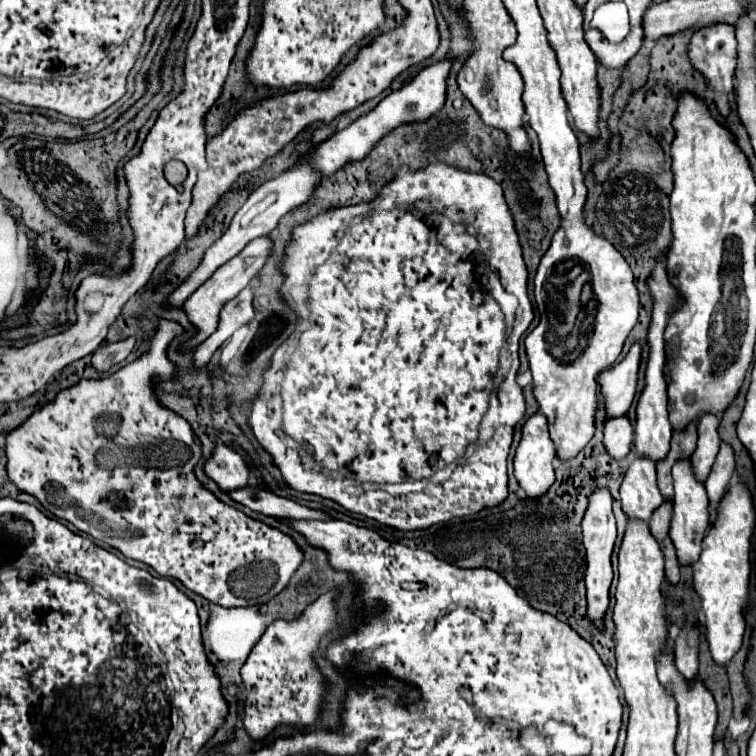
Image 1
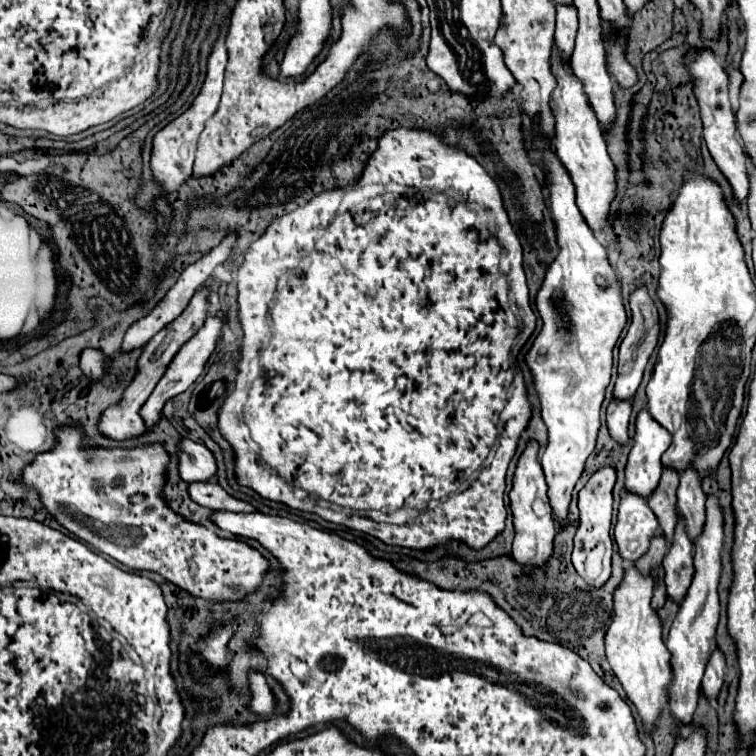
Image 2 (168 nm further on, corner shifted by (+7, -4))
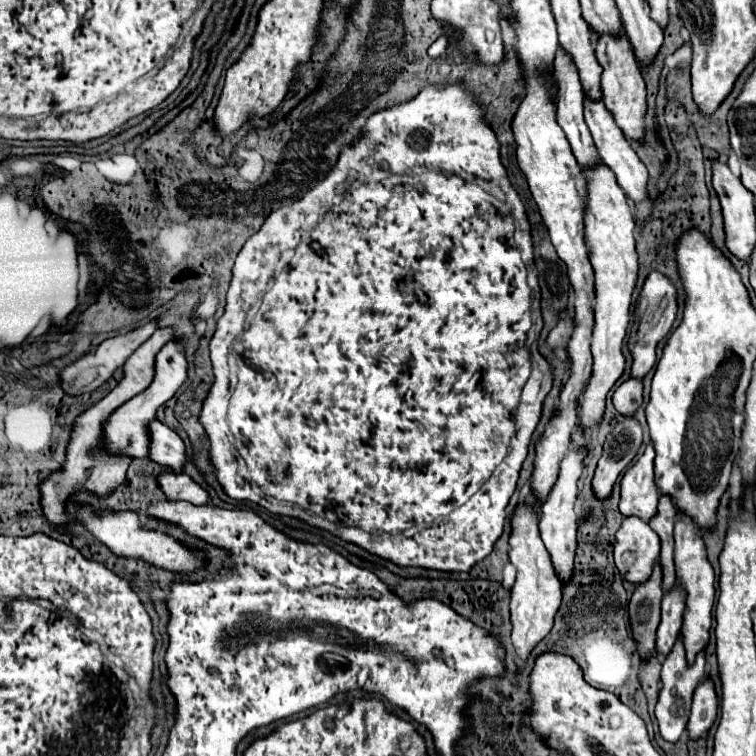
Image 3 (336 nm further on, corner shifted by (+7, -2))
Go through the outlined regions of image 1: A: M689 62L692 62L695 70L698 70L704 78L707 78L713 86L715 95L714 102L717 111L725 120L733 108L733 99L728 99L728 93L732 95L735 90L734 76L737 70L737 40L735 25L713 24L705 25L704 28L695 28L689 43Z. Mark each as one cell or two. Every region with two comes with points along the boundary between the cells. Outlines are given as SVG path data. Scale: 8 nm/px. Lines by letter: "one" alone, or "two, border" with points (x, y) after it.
A: one

